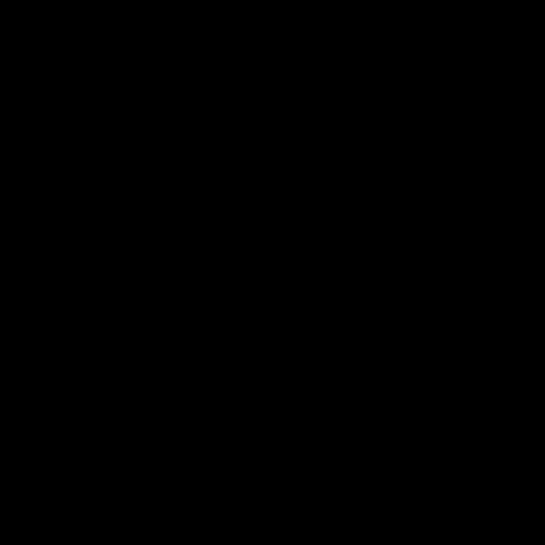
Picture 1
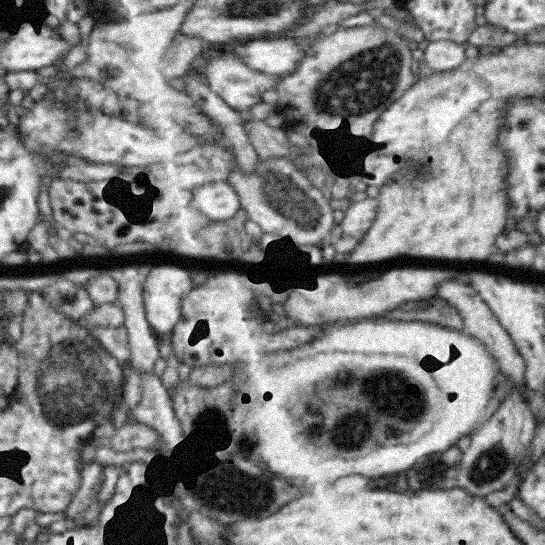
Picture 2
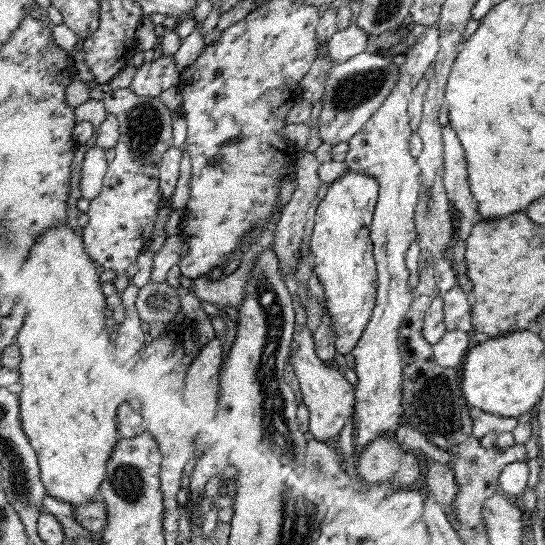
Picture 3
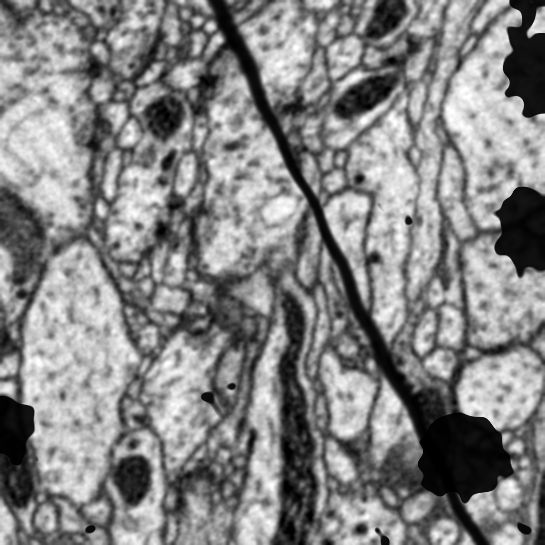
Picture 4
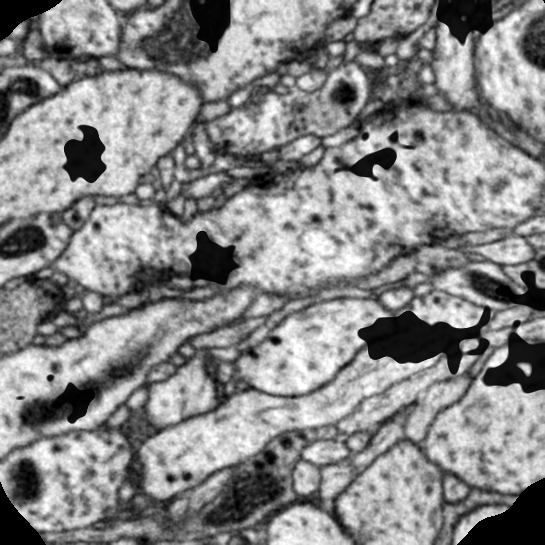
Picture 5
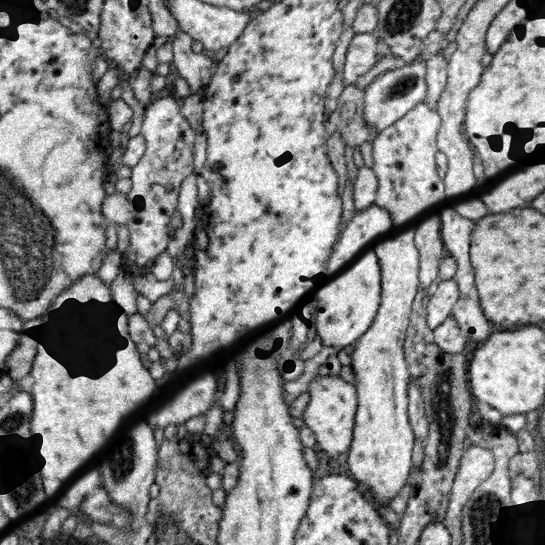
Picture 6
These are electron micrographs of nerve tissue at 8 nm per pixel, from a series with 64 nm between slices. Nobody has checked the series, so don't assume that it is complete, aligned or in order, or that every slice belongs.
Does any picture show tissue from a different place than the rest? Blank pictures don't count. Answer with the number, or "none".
2

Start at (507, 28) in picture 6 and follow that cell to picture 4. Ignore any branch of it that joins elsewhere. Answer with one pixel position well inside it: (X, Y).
(496, 5)

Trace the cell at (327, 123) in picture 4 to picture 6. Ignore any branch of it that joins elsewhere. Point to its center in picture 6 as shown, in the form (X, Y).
(390, 98)

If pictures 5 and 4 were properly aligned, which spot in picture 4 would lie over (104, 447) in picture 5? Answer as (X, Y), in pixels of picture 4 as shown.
(348, 500)

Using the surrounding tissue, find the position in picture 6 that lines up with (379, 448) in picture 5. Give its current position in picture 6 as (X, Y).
(462, 251)

